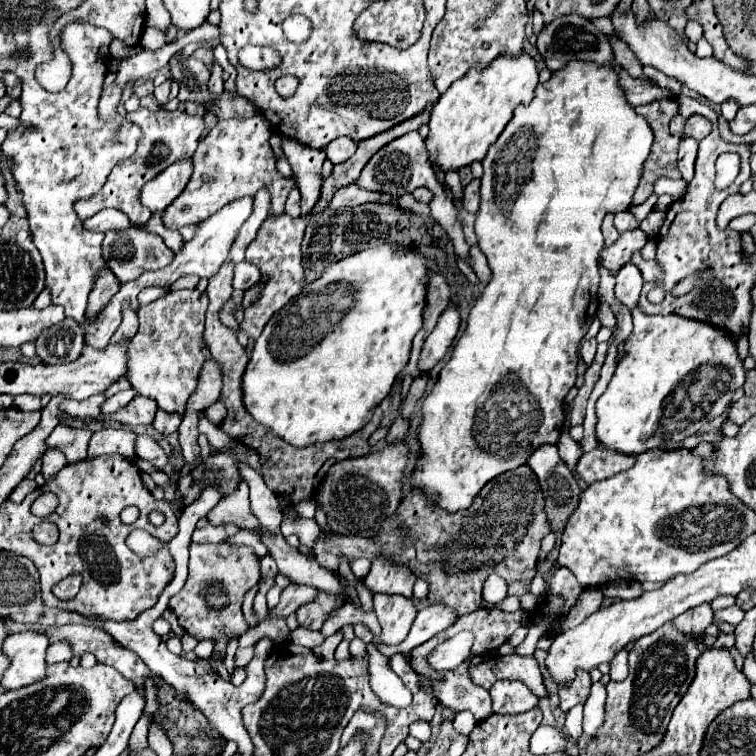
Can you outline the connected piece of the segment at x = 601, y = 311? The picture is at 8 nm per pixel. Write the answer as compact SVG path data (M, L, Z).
M600 303L600 308L598 308L598 320L600 320L602 326L610 328L612 334L616 332L616 324L618 324L618 322L616 322L616 316L614 316L614 312L612 312L608 303Z

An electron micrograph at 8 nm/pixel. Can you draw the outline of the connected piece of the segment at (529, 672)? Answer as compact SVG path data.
M508 654L508 656L486 658L480 664L470 666L468 674L470 674L470 680L482 688L492 688L492 684L498 680L520 680L522 684L528 686L532 694L548 696L534 656Z

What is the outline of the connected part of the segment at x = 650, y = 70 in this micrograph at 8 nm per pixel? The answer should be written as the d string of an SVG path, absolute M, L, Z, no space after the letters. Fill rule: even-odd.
M644 66L643 73L649 79L654 80L657 85L662 86L662 88L670 88L676 94L680 94L680 90L682 90L682 82L680 80L671 78L651 66Z

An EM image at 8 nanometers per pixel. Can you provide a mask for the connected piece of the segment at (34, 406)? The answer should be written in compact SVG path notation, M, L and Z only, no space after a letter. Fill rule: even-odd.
M28 394L16 396L16 398L14 398L14 406L16 406L16 408L22 408L22 412L40 412L40 410L42 410L40 398L28 396Z

